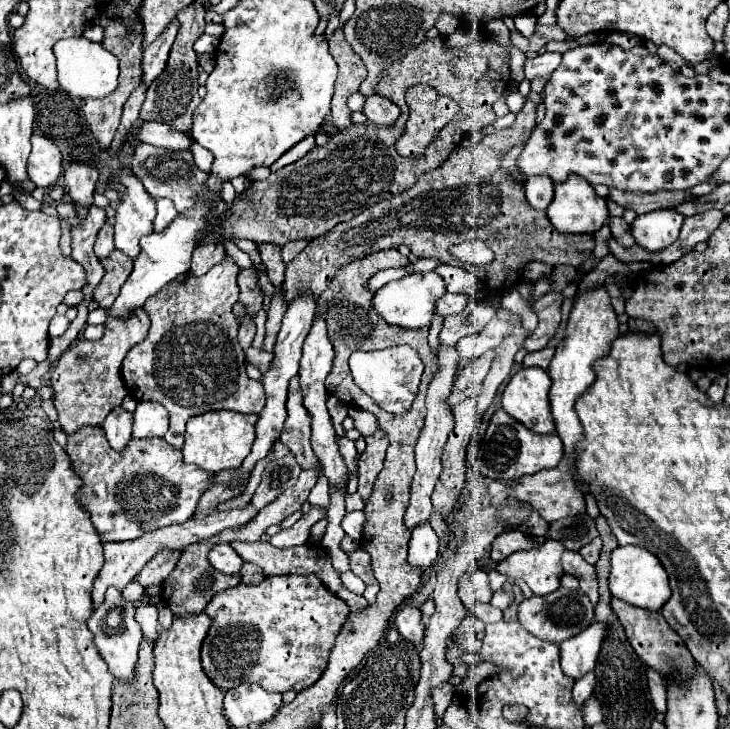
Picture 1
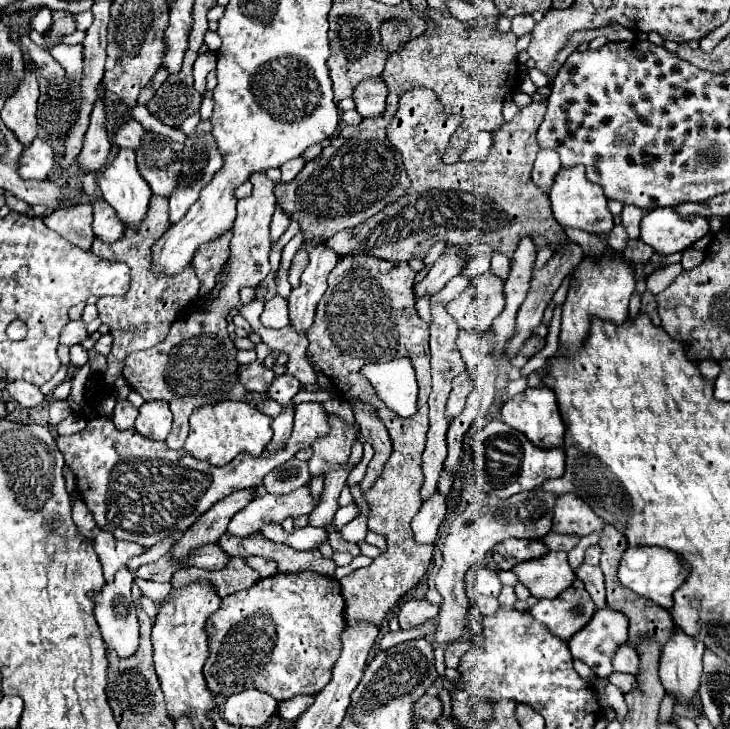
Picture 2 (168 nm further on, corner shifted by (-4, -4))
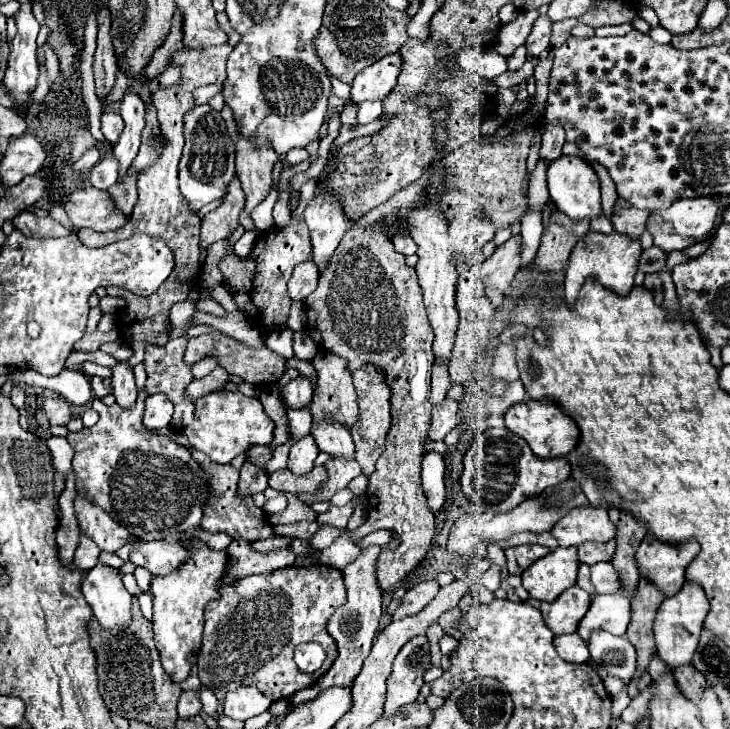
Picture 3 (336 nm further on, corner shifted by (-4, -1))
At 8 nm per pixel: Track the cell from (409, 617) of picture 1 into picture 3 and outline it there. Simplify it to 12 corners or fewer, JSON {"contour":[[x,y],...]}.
{"contour":[[436,580],[408,588],[396,620],[418,614],[438,594]]}

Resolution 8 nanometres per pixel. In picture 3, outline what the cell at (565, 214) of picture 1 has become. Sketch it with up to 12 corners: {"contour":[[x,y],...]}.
{"contour":[[578,156],[548,166],[556,208],[574,220],[602,212],[600,180]]}

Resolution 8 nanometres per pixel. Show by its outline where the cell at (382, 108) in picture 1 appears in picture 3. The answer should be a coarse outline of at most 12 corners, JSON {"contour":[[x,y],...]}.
{"contour":[[400,56],[380,58],[352,82],[352,102],[384,100],[396,86]]}

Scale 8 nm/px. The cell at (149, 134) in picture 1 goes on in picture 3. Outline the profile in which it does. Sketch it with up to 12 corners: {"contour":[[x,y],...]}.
{"contour":[[102,114],[102,134],[116,144],[124,120],[120,114]]}

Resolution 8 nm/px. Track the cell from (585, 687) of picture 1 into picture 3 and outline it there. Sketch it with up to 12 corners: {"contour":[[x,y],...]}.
{"contour":[[562,634],[554,638],[554,648],[568,660],[582,664],[590,660],[580,636]]}

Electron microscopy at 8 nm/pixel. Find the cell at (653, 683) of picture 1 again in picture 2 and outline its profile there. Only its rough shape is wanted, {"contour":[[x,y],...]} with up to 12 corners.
{"contour":[[632,645],[618,647],[614,671],[636,675],[640,657]]}

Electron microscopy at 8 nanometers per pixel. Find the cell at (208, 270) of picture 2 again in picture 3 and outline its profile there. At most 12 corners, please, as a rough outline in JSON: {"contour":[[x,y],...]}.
{"contour":[[234,176],[222,204],[202,220],[202,248],[238,226],[244,192]]}

